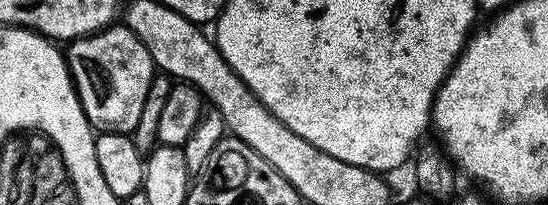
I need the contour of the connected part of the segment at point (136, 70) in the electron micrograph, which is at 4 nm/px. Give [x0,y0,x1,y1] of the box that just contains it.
[67,25,155,133]

